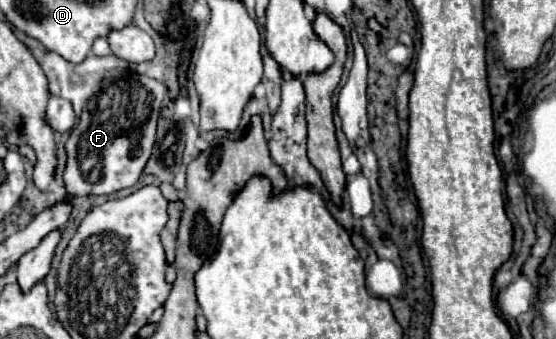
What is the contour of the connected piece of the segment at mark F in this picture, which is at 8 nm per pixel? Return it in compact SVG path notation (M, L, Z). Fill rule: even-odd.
M129 76L115 82L109 90L89 100L79 124L71 132L67 148L67 168L63 174L69 196L113 194L137 184L155 144L157 118L165 86L153 78ZM141 144L141 148L131 148Z

